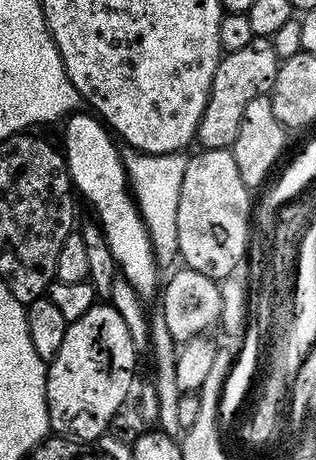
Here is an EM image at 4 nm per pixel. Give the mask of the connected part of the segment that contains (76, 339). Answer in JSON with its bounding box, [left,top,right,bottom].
[46,302,136,442]

